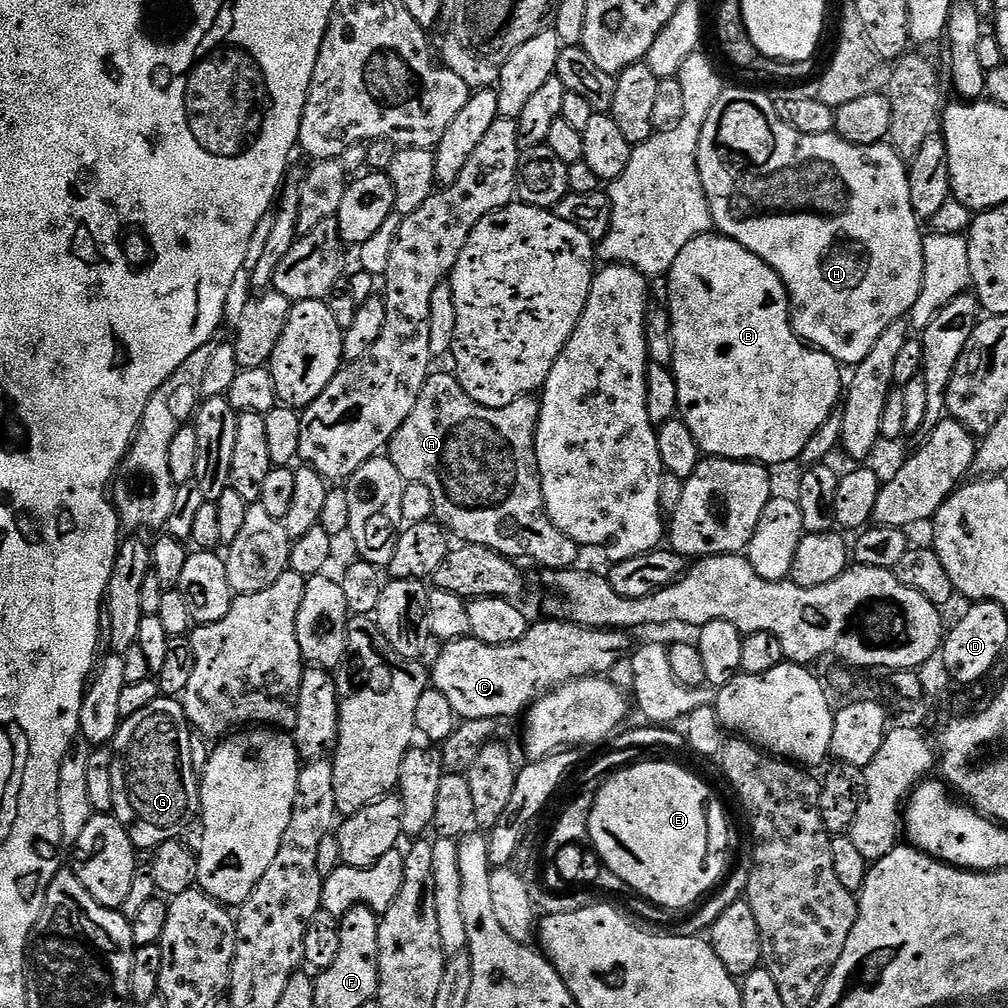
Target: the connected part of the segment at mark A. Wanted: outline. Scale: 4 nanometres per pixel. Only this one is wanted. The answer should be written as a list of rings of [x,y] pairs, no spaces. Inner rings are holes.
[[[436,370],[429,375],[428,380],[424,384],[422,394],[418,398],[410,418],[406,418],[406,422],[402,422],[402,426],[394,434],[392,443],[386,449],[386,455],[388,459],[394,462],[394,466],[398,466],[398,474],[402,474],[405,482],[427,486],[430,494],[434,494],[434,502],[436,503],[435,519],[443,524],[445,529],[455,539],[457,536],[457,541],[486,546],[490,550],[500,552],[503,556],[509,558],[519,558],[521,561],[533,560],[534,563],[541,564],[541,569],[544,570],[564,572],[567,568],[575,568],[581,545],[574,543],[566,534],[562,534],[562,530],[558,530],[558,526],[554,526],[554,522],[548,516],[548,505],[544,503],[542,482],[540,481],[540,471],[538,470],[538,458],[536,457],[536,427],[539,421],[540,402],[535,395],[518,398],[505,408],[482,406],[478,402],[474,402],[474,398],[470,398],[470,394],[466,394],[466,390],[462,390],[460,381],[456,379],[451,371],[439,372],[439,370]]]

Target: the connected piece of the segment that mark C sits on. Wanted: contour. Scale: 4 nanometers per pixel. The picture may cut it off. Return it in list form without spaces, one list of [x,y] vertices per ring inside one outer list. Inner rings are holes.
[[[543,618],[529,623],[526,634],[518,638],[518,642],[506,646],[490,646],[481,640],[465,638],[449,640],[430,664],[430,684],[437,692],[441,692],[450,702],[461,721],[495,720],[503,721],[503,716],[516,716],[527,713],[528,709],[540,699],[547,696],[554,688],[569,684],[572,680],[581,680],[583,676],[604,676],[620,659],[627,657],[629,633],[611,628],[583,628],[581,624],[571,624],[568,620]]]

